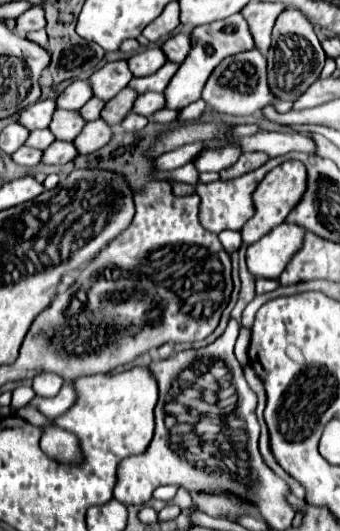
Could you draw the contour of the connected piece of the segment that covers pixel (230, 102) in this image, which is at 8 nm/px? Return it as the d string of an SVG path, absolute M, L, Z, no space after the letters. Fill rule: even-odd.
M247 50L221 60L221 64L211 72L203 88L203 100L213 110L223 114L233 114L233 116L247 116L271 104L275 98L271 96L271 90L267 86L265 58L255 50Z

